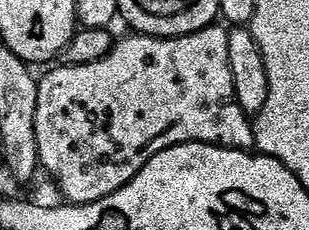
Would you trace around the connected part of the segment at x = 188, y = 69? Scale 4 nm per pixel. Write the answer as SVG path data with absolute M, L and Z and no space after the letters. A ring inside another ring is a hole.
M213 24L205 30L187 34L181 38L150 38L147 36L131 36L115 43L107 56L102 60L94 60L85 66L57 65L57 70L49 72L38 82L38 112L36 113L36 139L40 153L40 165L43 173L48 173L56 181L56 186L65 194L69 203L85 206L91 202L102 200L118 188L125 186L144 165L158 152L171 146L187 142L209 142L212 146L225 146L231 150L251 151L256 145L256 132L253 119L242 109L234 92L234 76L230 72L230 48L228 47L228 30L223 25Z

